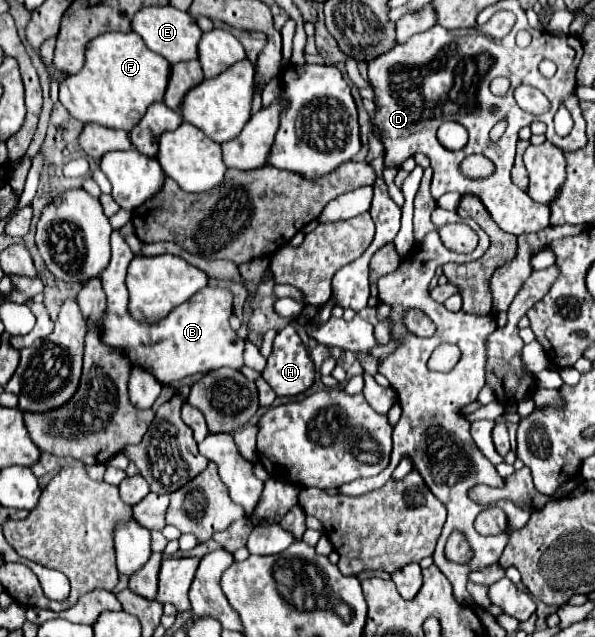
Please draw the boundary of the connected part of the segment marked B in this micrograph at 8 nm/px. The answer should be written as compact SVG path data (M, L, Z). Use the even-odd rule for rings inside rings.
M130 222L112 232L112 258L106 270L100 274L102 288L106 292L106 312L98 320L100 340L124 354L132 366L148 370L162 384L170 384L174 380L182 380L192 374L206 374L210 370L218 370L222 366L240 370L244 366L242 352L244 340L230 328L232 316L232 292L224 288L202 288L198 290L186 304L176 306L166 318L148 324L138 322L128 312L128 290L124 284L126 268L134 258L132 250L124 242L126 234L132 234Z

